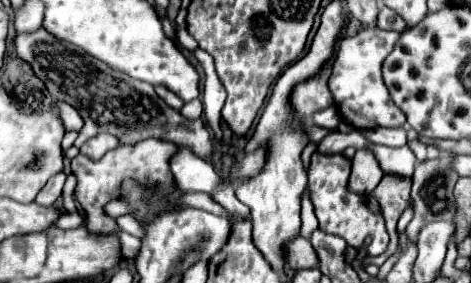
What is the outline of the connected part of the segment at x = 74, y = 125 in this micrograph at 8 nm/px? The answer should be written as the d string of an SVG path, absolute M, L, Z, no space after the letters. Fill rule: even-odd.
M64 102L56 103L56 109L58 109L58 117L64 123L66 131L80 131L82 129L82 117L78 115L76 109L72 109Z

